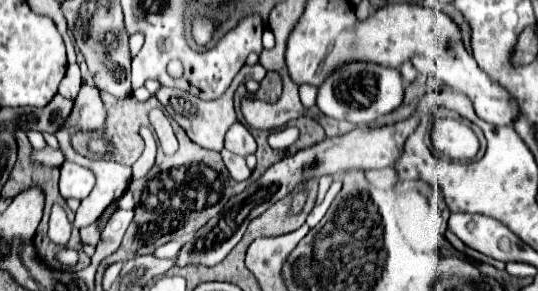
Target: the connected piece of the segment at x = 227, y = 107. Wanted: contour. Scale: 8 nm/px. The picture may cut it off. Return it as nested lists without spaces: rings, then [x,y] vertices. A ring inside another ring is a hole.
[[[256,64],[256,66],[244,66],[242,72],[238,74],[238,78],[234,80],[234,84],[226,90],[224,96],[220,96],[218,100],[200,100],[196,96],[192,98],[174,98],[174,108],[168,110],[168,114],[186,130],[186,134],[190,136],[192,142],[200,144],[202,148],[212,148],[212,150],[222,150],[224,148],[224,134],[228,132],[228,128],[236,122],[236,110],[234,110],[234,92],[238,88],[238,84],[246,82],[246,80],[256,80],[256,82],[262,82],[264,78],[264,66],[262,64]],[[190,100],[190,102],[188,102]],[[194,108],[194,112],[192,112]]]

